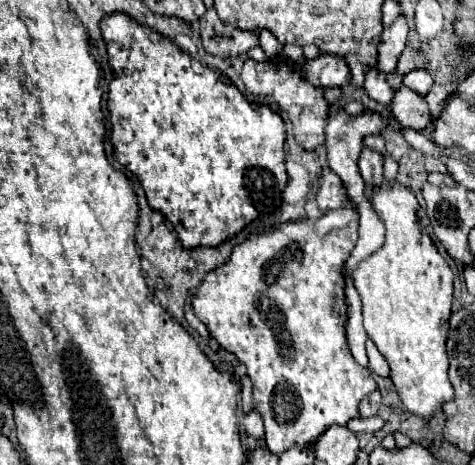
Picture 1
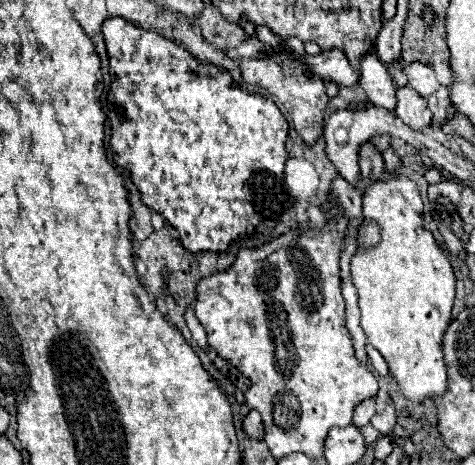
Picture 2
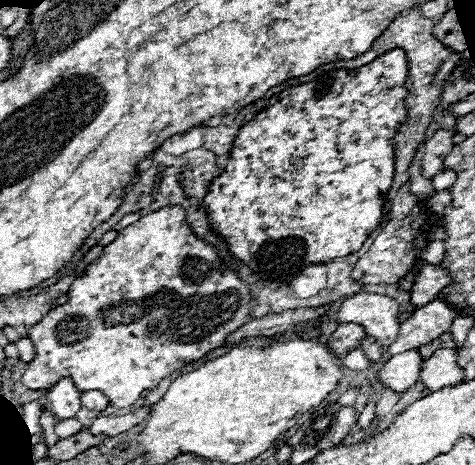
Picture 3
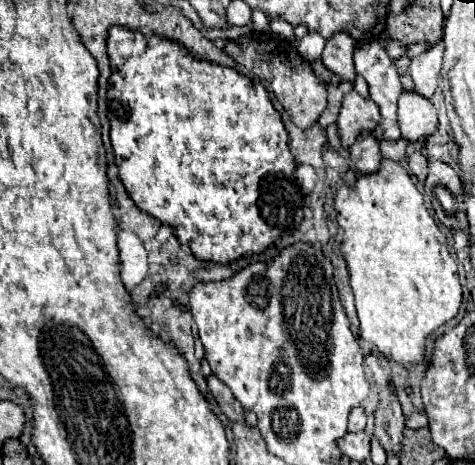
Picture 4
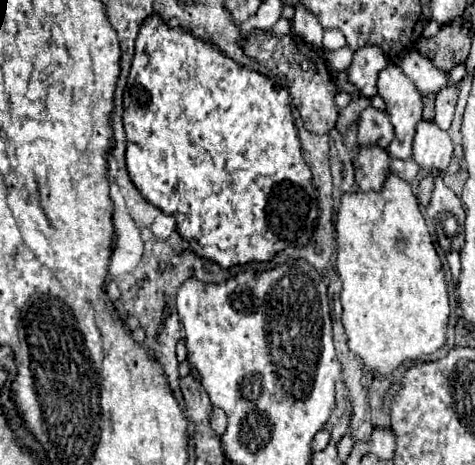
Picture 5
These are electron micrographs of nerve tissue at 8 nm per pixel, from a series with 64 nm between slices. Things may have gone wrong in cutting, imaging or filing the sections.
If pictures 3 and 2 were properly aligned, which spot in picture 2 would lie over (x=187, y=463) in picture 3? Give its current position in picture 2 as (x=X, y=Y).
(x=446, y=344)

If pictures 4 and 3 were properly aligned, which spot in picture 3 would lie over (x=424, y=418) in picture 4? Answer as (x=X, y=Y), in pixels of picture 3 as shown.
(x=110, y=463)

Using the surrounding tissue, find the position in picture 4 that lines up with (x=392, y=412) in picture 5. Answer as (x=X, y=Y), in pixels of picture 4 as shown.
(x=417, y=386)

